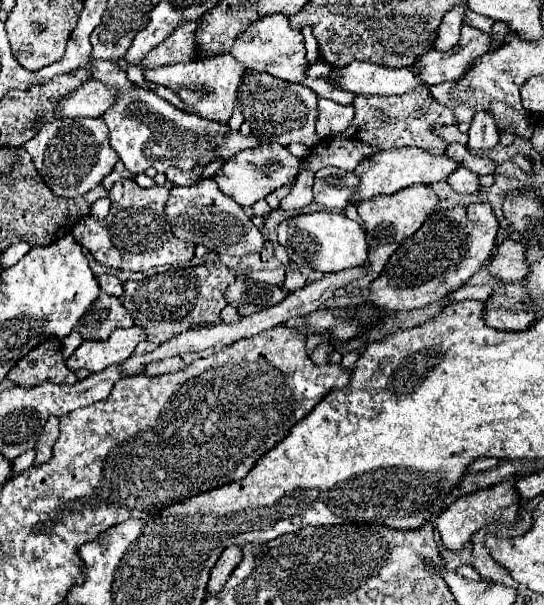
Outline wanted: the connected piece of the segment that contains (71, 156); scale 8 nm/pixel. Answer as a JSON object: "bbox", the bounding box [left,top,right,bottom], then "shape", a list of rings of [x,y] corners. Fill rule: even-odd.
{"bbox":[23,117,119,197],"shape":[[[101,117],[97,119],[55,119],[27,141],[23,147],[33,157],[33,163],[47,183],[47,187],[59,197],[81,197],[95,189],[119,161],[107,139],[107,125]]]}

